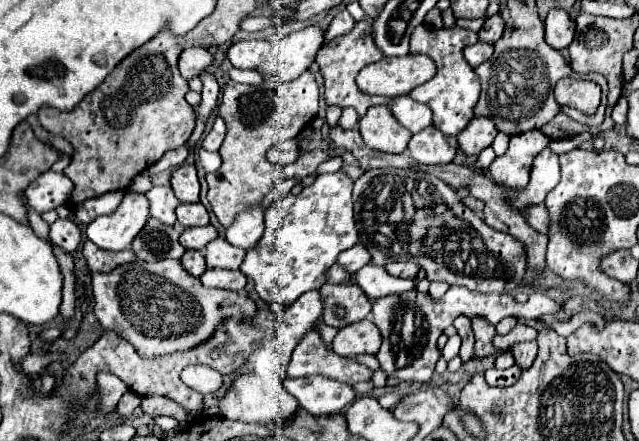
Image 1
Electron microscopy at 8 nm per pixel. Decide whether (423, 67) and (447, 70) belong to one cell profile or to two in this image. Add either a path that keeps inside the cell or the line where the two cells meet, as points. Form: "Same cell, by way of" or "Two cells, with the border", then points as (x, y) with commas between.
Two cells, with the border (409, 95), (414, 88), (431, 80), (437, 72), (436, 63), (429, 56), (410, 53)

